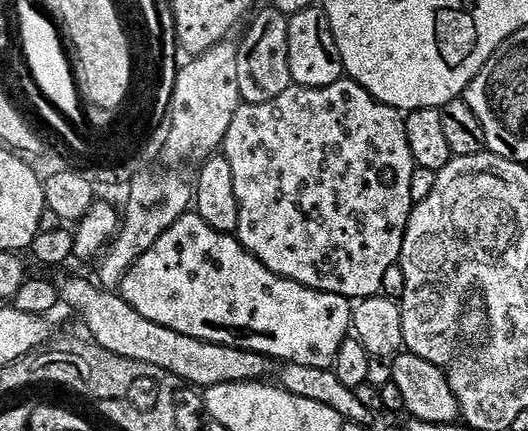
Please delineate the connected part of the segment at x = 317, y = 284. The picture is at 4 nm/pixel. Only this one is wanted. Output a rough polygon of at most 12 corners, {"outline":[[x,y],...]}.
{"outline":[[350,78],[243,104],[240,244],[362,302],[399,263],[405,120]]}

